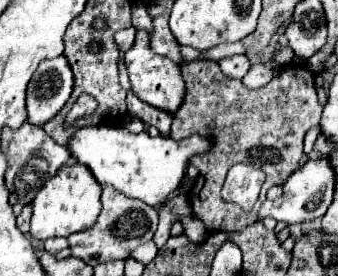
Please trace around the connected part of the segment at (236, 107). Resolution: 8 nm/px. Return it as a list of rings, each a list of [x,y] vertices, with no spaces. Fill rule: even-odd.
[[[194,60],[182,62],[180,68],[186,82],[186,94],[182,106],[174,114],[172,138],[182,140],[184,136],[196,134],[196,128],[202,126],[214,126],[212,132],[216,132],[216,148],[212,148],[208,156],[192,158],[192,164],[200,170],[188,194],[192,212],[198,220],[204,222],[208,232],[242,232],[246,226],[252,226],[258,220],[256,214],[260,210],[260,204],[266,200],[266,190],[274,184],[286,182],[290,174],[298,168],[302,160],[304,134],[320,122],[322,106],[318,104],[316,96],[314,74],[306,64],[288,64],[280,72],[280,76],[270,80],[266,86],[258,90],[248,90],[240,80],[224,76],[218,62]],[[238,162],[260,168],[266,174],[266,182],[260,200],[256,202],[256,210],[246,216],[238,216],[238,220],[234,222],[238,210],[220,202],[220,190],[228,168]]]

